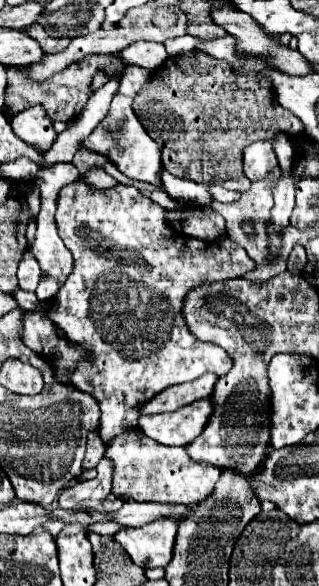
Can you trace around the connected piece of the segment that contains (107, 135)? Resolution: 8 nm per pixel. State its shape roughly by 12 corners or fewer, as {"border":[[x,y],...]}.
{"border":[[128,66],[108,114],[80,142],[124,176],[162,184],[162,152],[132,112],[152,70]]}

